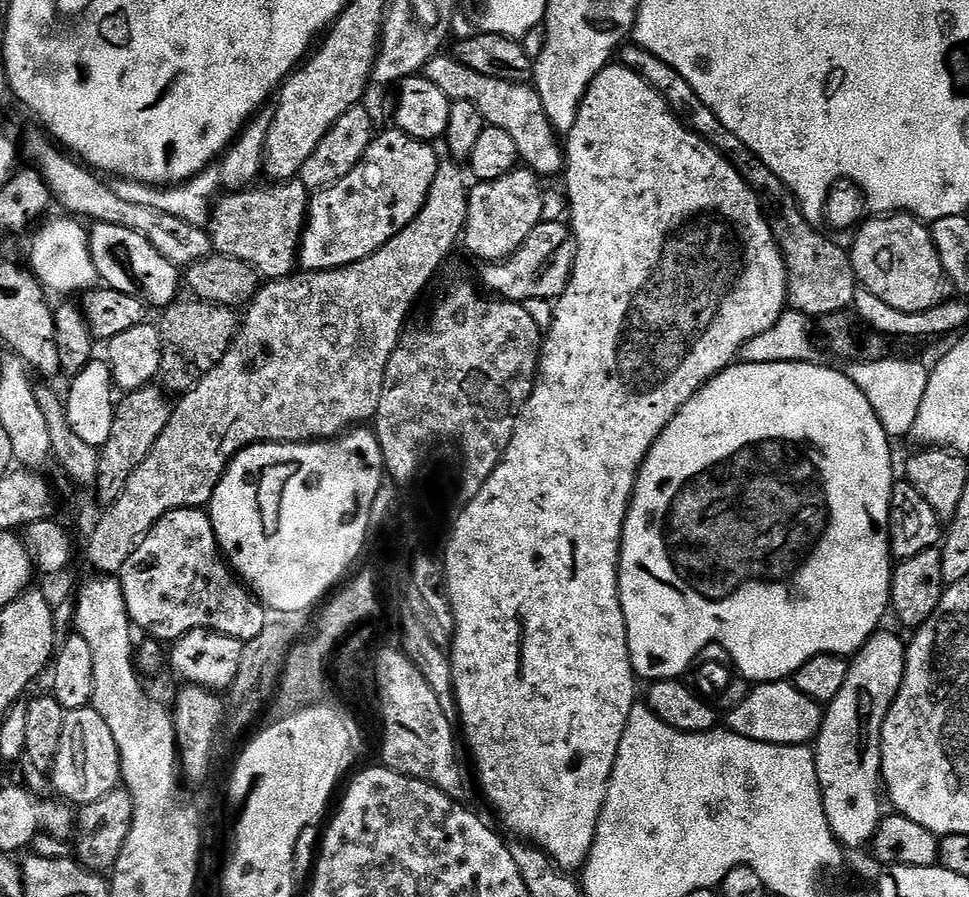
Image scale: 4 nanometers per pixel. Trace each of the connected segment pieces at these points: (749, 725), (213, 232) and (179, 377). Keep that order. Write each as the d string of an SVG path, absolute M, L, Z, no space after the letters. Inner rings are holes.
M792 682L756 684L740 705L727 713L727 731L767 744L811 745L819 734L821 705L796 689Z
M299 178L264 184L264 186L252 186L221 195L211 209L208 233L212 239L213 249L219 255L234 257L248 263L263 279L271 282L285 279L297 269L300 236L303 232L304 221L307 220L310 193Z
M197 298L181 299L165 307L159 314L161 366L159 383L169 393L189 392L228 353L238 331L238 316L231 307L209 304Z

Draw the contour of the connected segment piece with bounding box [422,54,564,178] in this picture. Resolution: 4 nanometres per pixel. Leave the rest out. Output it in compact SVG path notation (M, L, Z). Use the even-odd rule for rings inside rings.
M447 54L435 56L424 68L422 74L430 82L434 82L434 86L442 90L452 101L474 102L487 125L504 130L512 138L519 161L532 172L542 178L547 178L556 170L559 171L558 162L560 160L561 163L564 152L561 145L560 148L558 146L558 134L546 118L541 98L535 87L487 78L485 75L470 70L469 67L462 66L455 60L455 57L447 56Z

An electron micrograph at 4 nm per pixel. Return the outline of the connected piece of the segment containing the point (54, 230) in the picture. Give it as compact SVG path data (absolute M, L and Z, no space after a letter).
M61 217L46 223L33 236L30 250L31 269L49 293L82 294L93 291L97 287L99 275L91 256L89 231L82 228L82 224L73 217Z

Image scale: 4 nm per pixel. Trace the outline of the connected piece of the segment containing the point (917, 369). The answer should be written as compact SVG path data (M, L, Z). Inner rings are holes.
M885 358L873 364L853 364L850 375L853 382L866 394L866 402L874 410L874 414L888 431L889 437L907 437L912 431L922 396L926 391L929 369L916 360L892 360Z

